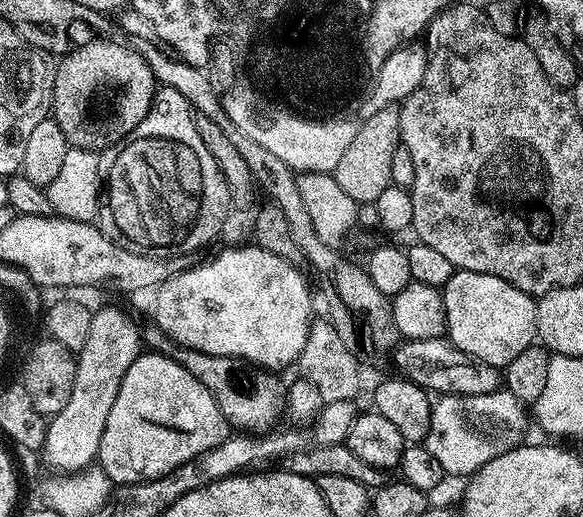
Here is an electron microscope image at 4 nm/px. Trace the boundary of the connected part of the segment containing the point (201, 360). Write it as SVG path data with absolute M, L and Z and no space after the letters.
M148 324L147 329L142 330L143 343L148 350L164 353L169 359L181 363L193 379L198 379L200 383L217 399L217 407L221 407L221 415L225 415L228 426L232 430L240 431L242 434L267 435L276 428L275 425L285 413L285 385L279 382L274 372L259 371L255 377L255 390L247 394L245 390L235 386L235 369L232 358L222 357L221 355L209 355L205 351L190 349L184 345L177 344L172 337L166 337L159 329L158 325Z

